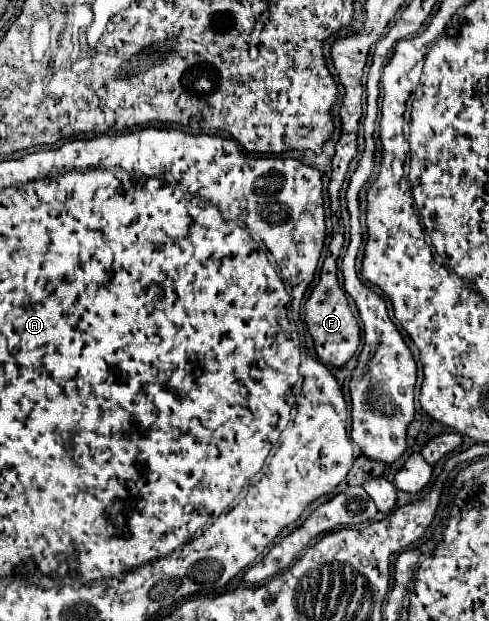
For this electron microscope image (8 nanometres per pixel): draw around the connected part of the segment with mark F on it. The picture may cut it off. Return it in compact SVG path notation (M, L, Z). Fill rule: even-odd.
M331 239L327 257L321 267L321 279L305 303L305 323L307 323L307 329L313 337L313 341L315 341L317 357L325 365L333 365L333 367L345 365L353 357L353 353L357 351L357 347L361 343L359 323L355 321L349 301L347 301L347 297L339 285L339 279L337 279L337 257L339 257L341 247L343 247L343 239Z

